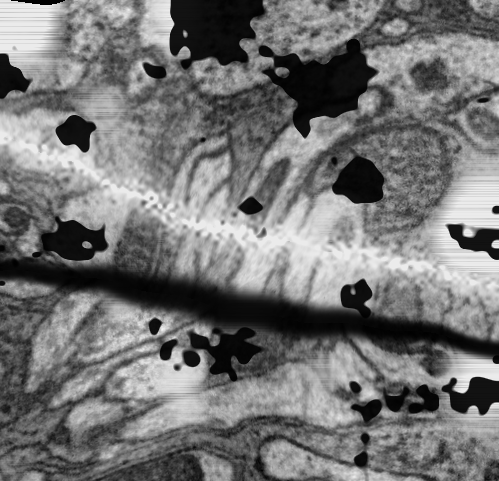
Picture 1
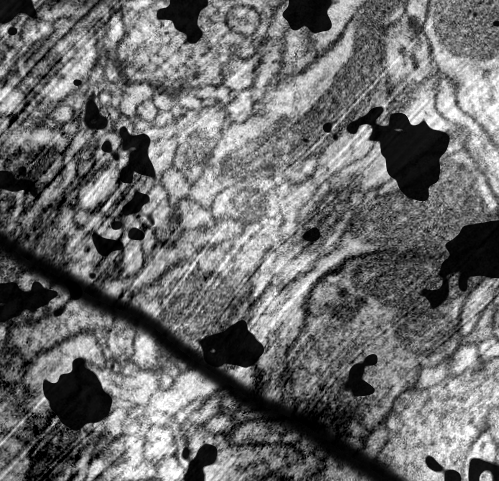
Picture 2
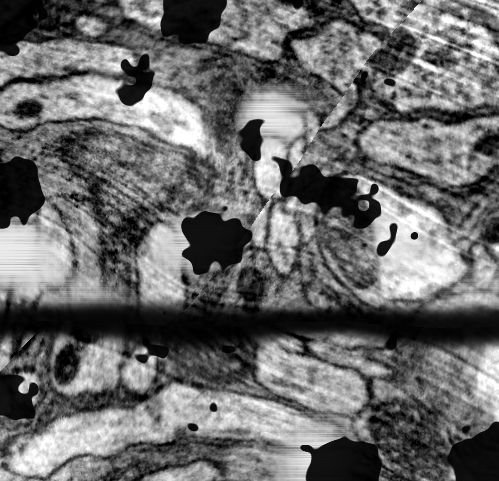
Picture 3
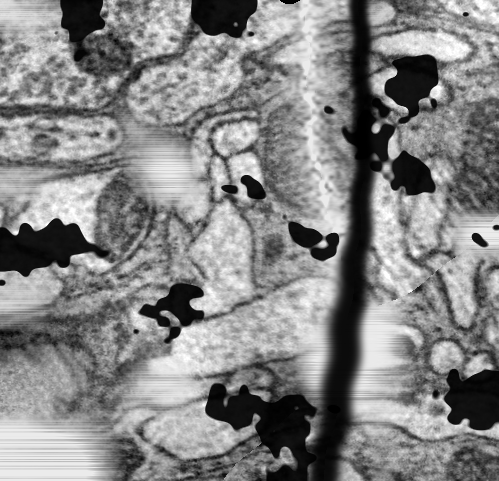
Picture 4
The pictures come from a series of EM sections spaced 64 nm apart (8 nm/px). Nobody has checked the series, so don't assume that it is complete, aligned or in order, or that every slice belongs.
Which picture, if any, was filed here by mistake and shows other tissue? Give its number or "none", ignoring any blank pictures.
2

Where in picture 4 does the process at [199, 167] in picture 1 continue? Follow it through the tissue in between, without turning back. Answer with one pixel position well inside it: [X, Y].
[227, 139]

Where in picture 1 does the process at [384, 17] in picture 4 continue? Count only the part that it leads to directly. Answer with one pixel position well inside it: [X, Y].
[399, 27]

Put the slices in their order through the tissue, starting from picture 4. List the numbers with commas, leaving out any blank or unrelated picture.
4, 3, 1

